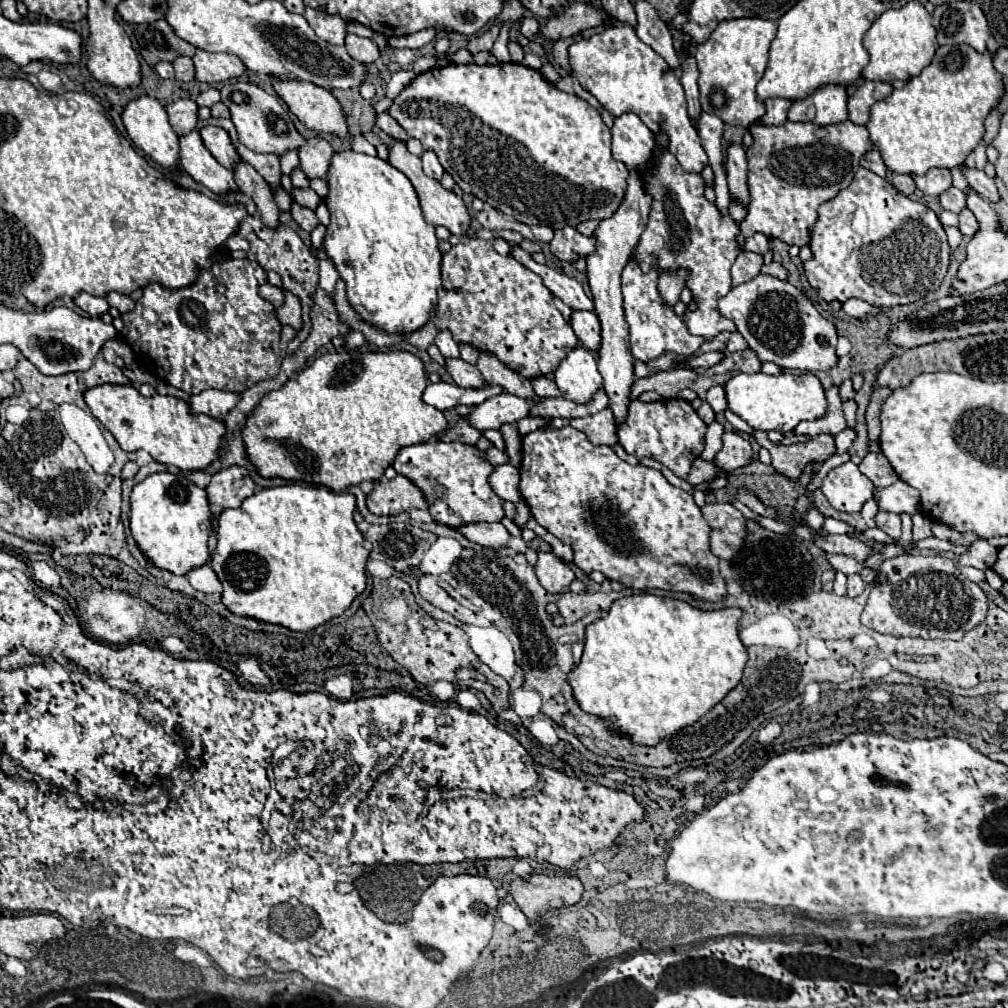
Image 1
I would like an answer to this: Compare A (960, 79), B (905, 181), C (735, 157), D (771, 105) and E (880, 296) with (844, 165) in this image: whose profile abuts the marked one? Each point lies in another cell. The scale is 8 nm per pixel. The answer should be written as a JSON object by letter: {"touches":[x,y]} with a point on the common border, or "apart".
{"A":{"touches":[869,136]},"B":"apart","C":{"touches":[746,177]},"D":{"touches":[771,125]},"E":{"touches":[826,201]}}

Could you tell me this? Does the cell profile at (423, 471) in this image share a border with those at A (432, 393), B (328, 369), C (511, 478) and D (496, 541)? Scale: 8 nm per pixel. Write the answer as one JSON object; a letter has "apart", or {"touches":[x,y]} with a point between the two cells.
{"A":"apart","B":{"touches":[411,445]},"C":{"touches":[492,487]},"D":{"touches":[479,522]}}

